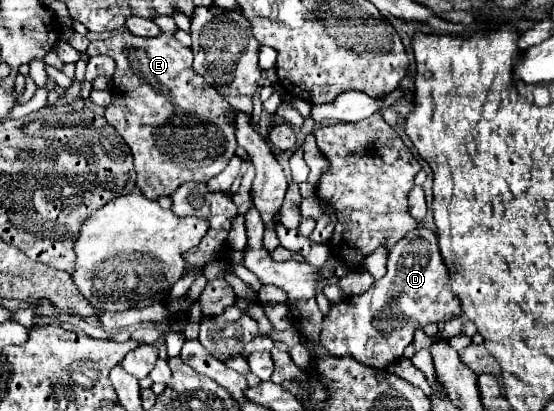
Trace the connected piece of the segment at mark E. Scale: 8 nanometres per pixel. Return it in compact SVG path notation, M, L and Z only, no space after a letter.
M118 31L112 37L108 37L106 41L92 41L88 45L86 53L90 57L94 57L94 55L108 55L108 57L112 57L116 61L116 71L112 75L112 103L110 103L110 107L106 107L106 115L104 117L122 135L126 145L132 149L134 167L136 167L136 185L138 185L138 189L142 191L144 197L156 201L162 195L172 195L172 191L176 191L176 187L180 187L184 183L190 183L190 181L208 183L214 175L224 171L224 167L234 157L234 151L238 147L236 145L236 129L234 129L236 127L236 109L228 101L224 101L224 97L212 85L204 83L204 79L198 73L194 73L194 69L192 69L192 49L190 47L184 47L182 43L178 43L174 37L170 37L166 33L160 33L158 37L146 39L146 37L136 37L130 31Z

